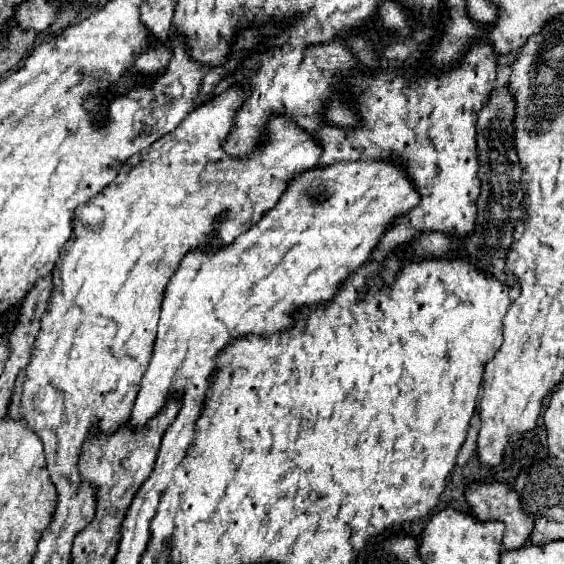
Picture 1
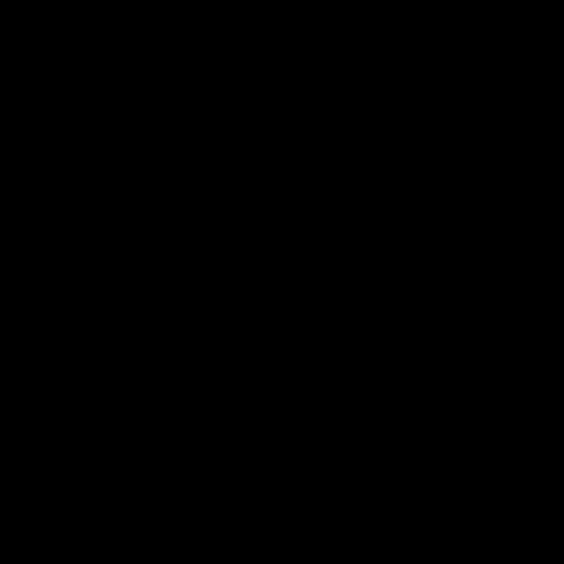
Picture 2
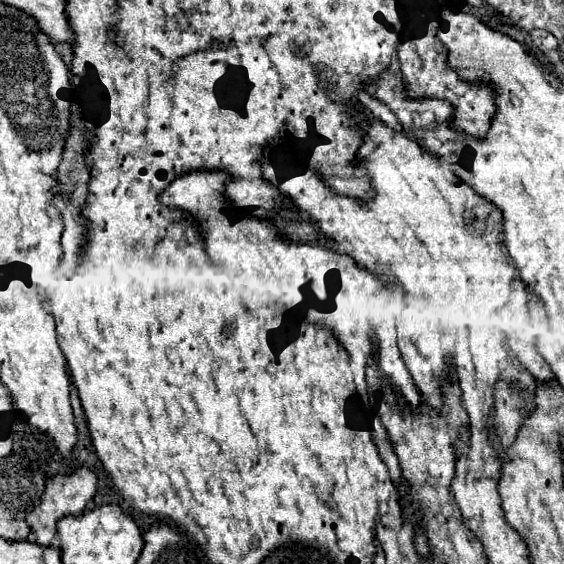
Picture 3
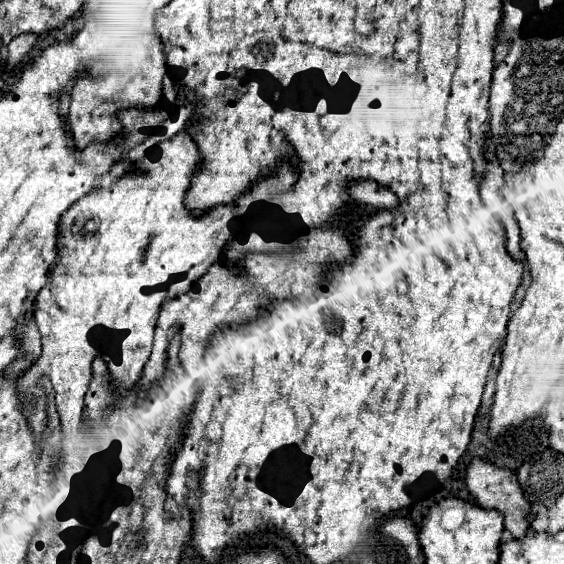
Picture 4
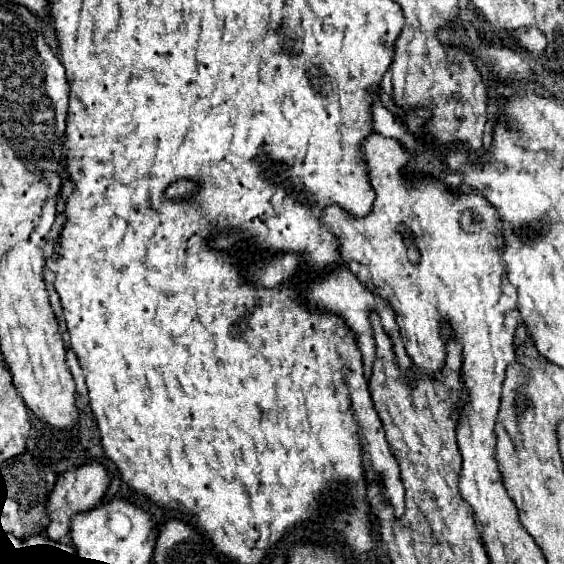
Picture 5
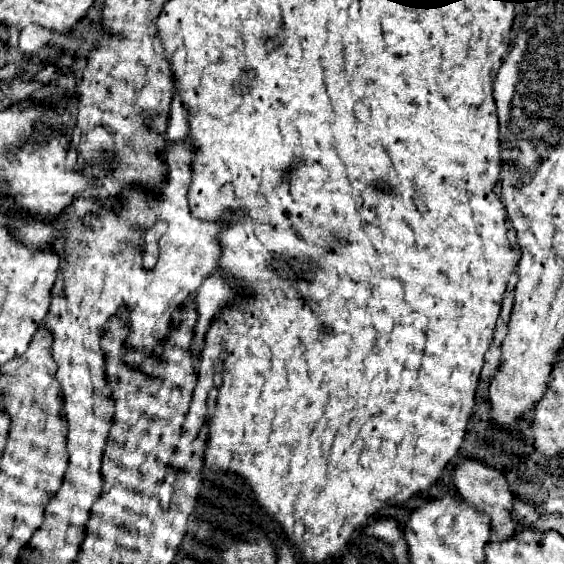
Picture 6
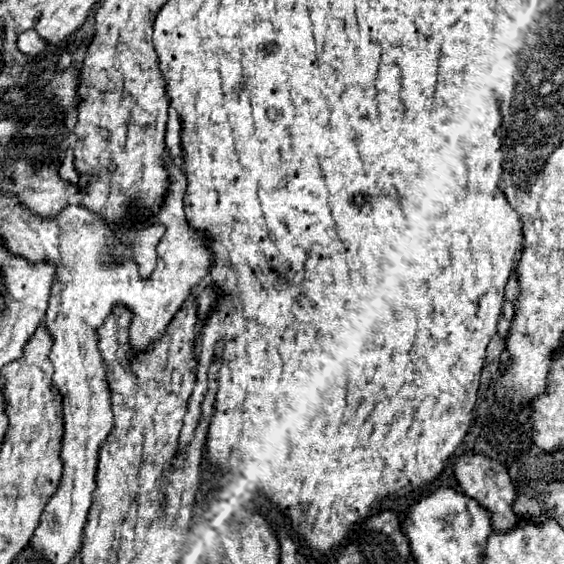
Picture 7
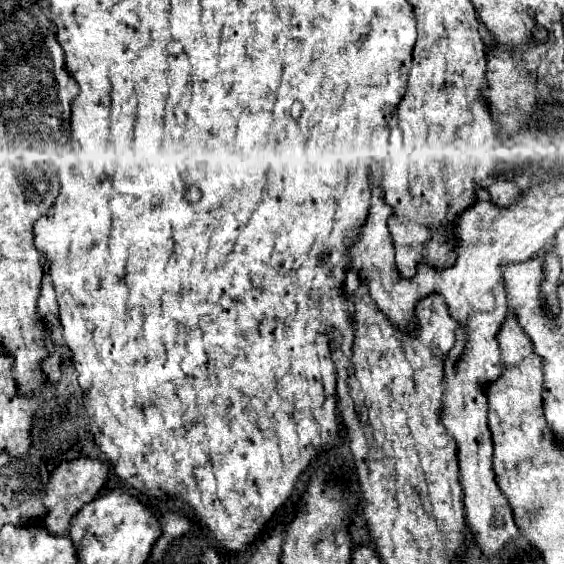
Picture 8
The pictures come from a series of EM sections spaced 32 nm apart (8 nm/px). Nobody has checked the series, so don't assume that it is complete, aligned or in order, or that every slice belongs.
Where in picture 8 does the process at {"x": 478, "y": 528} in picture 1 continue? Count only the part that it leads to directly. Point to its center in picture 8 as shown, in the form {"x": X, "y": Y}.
{"x": 113, "y": 535}

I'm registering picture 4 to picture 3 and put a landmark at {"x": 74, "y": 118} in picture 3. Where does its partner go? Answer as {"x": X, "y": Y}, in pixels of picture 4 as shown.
{"x": 489, "y": 122}

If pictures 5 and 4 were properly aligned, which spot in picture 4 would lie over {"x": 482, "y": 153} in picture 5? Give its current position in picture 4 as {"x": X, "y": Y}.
{"x": 73, "y": 158}

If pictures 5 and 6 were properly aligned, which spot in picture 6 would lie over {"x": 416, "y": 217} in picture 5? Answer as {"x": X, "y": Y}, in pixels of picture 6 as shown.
{"x": 147, "y": 217}

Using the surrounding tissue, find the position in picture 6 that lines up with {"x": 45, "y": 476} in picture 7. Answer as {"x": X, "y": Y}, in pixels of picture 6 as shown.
{"x": 48, "y": 471}

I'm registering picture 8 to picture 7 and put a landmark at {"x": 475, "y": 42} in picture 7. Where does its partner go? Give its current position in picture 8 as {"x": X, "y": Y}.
{"x": 94, "y": 36}

